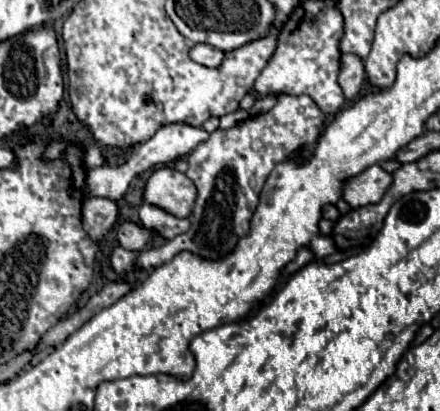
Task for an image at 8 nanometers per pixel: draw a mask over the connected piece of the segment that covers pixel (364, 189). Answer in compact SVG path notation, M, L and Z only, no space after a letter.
M373 165L345 183L343 189L345 195L342 198L352 209L379 203L379 199L391 187L391 179L393 179L391 173L383 171L379 165Z

